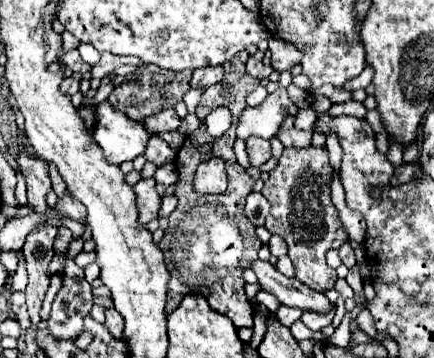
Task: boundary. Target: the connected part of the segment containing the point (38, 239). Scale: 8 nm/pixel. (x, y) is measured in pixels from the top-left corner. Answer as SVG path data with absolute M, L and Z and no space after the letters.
M45 225L29 233L25 247L23 247L23 255L27 261L27 273L29 273L29 283L27 283L25 293L27 293L27 307L29 307L29 317L33 325L41 321L41 303L49 287L47 267L53 259L55 233L57 233L57 227Z

